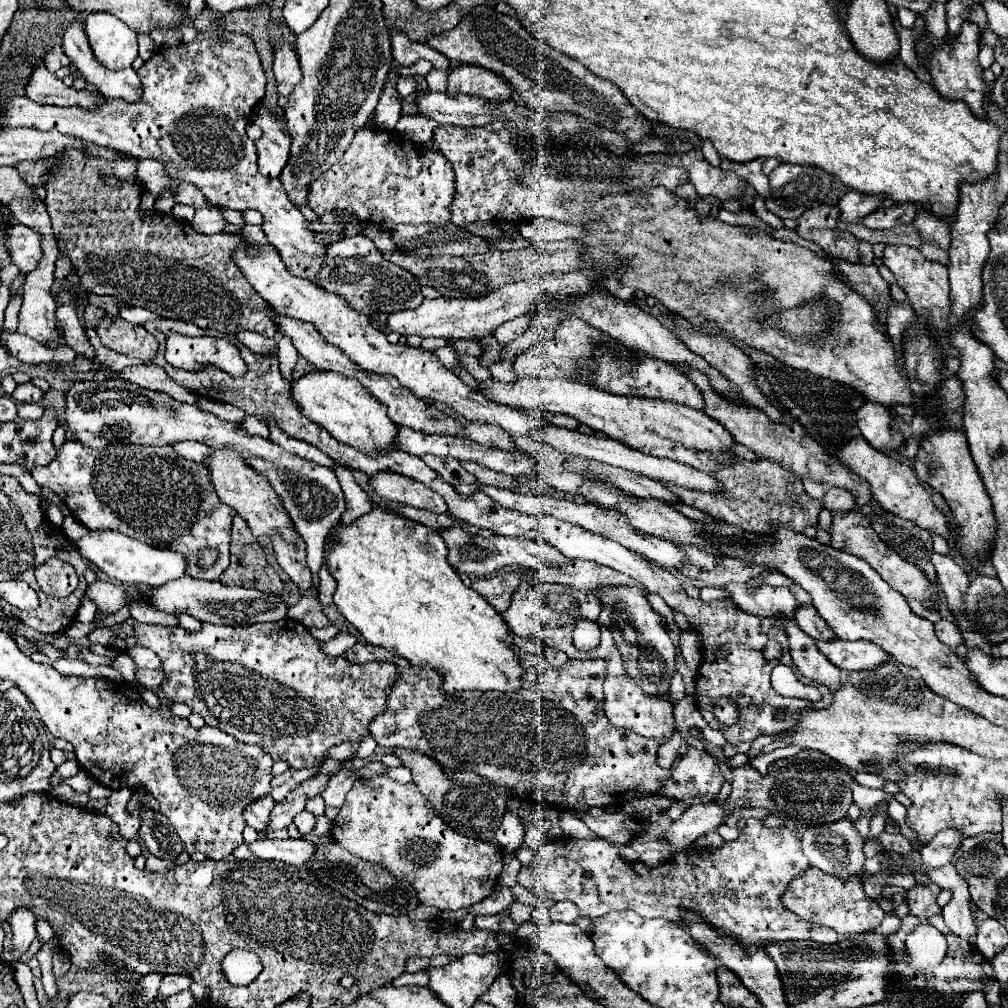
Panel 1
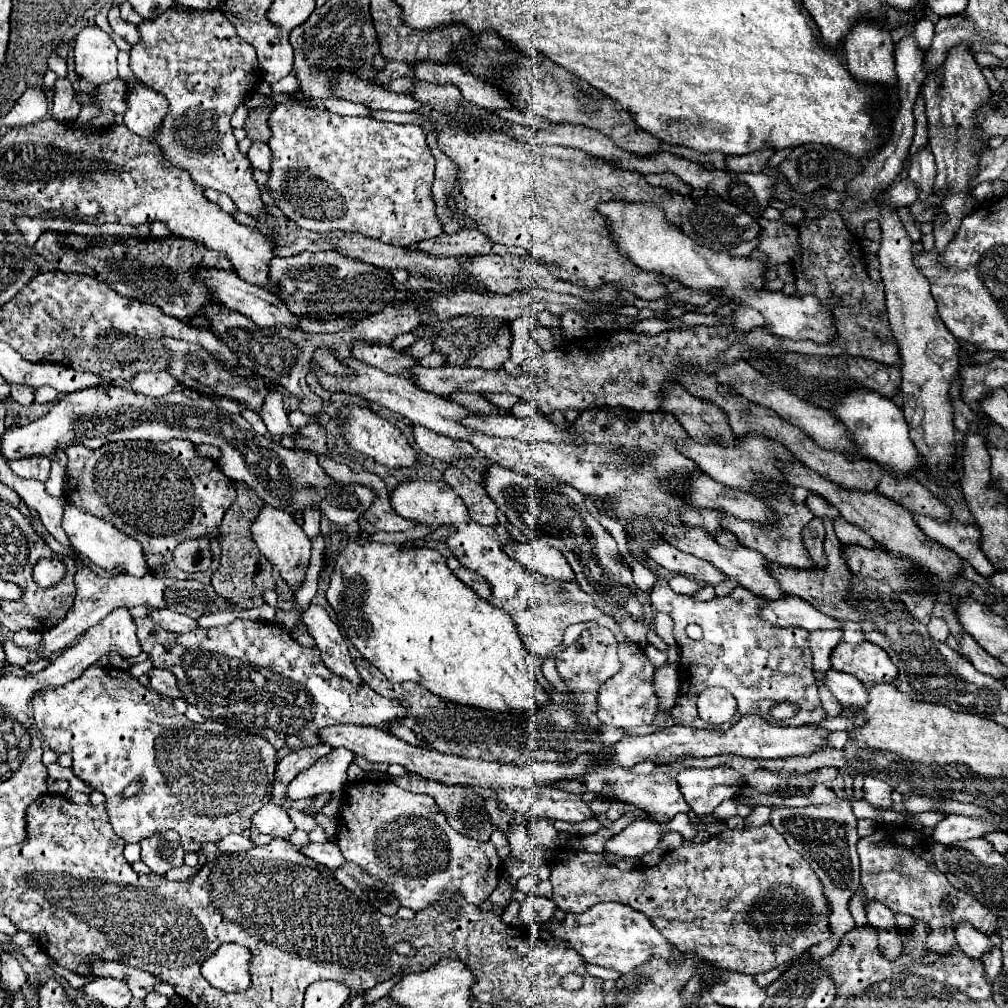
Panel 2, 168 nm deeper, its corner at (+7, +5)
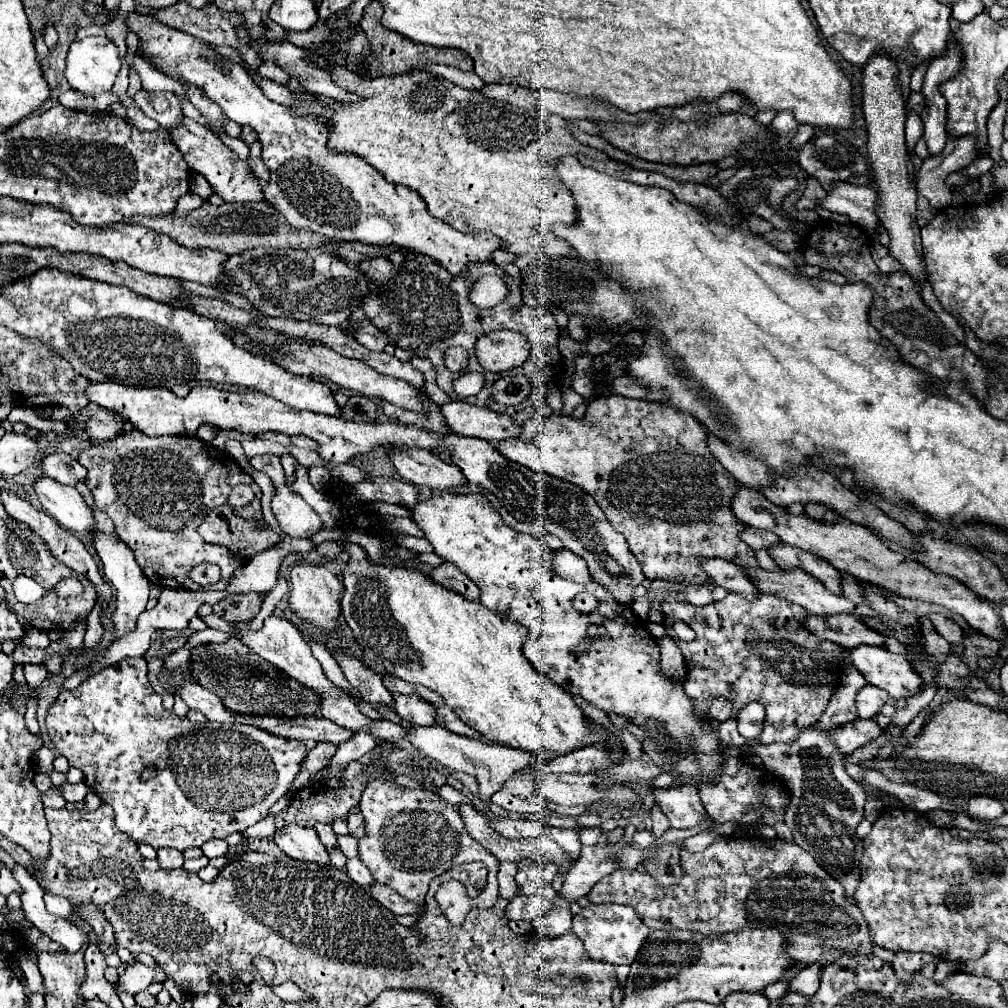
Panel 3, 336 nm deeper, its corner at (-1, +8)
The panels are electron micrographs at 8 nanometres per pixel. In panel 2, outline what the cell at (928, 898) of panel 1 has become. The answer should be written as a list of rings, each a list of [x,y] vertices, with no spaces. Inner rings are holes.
[[[878,825],[876,831],[858,841],[860,853],[860,883],[866,891],[866,901],[880,901],[894,913],[906,913],[914,919],[924,919],[930,927],[928,947],[936,953],[948,953],[956,945],[954,927],[960,921],[972,923],[978,931],[994,933],[998,917],[992,915],[974,897],[952,887],[946,875],[934,865],[932,855],[904,825]]]

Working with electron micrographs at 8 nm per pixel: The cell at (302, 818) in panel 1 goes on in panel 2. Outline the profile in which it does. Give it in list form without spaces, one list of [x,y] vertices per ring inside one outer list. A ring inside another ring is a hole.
[[[292,807],[292,809],[288,809],[288,815],[290,815],[292,823],[296,825],[296,829],[302,829],[306,833],[310,833],[312,829],[316,829],[316,821],[308,813],[304,813],[304,811],[298,811],[298,809]]]

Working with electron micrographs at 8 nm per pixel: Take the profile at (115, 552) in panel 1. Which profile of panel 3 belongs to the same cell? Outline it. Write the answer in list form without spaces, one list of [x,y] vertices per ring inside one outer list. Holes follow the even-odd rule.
[[[38,476],[32,486],[46,514],[66,530],[74,534],[90,534],[96,528],[94,516],[76,488],[68,488],[48,476]]]

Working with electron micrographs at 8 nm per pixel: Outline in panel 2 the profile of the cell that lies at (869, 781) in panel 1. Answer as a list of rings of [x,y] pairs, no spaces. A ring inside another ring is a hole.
[[[864,775],[864,799],[872,805],[872,807],[892,807],[892,799],[890,799],[890,793],[892,793],[892,787],[880,779],[874,779],[870,775]]]

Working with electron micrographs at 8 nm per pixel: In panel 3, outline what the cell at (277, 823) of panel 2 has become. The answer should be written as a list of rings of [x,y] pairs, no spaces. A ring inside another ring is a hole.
[[[298,824],[286,826],[282,832],[276,832],[274,842],[294,860],[330,866],[328,850],[312,828],[302,828]]]

